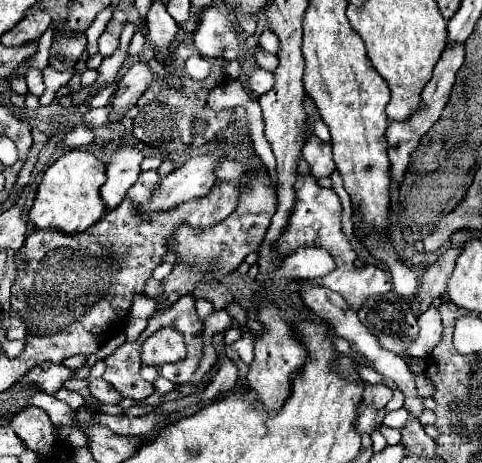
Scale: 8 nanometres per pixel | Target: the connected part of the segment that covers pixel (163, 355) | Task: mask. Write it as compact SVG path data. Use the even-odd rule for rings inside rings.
M174 327L158 329L142 345L142 363L176 363L186 357L184 335Z

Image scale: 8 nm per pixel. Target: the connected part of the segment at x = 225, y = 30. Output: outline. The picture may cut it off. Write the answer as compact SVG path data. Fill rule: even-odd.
M208 7L202 11L198 31L194 33L194 45L204 57L222 59L242 59L238 33L234 33L232 19L218 11L218 7Z

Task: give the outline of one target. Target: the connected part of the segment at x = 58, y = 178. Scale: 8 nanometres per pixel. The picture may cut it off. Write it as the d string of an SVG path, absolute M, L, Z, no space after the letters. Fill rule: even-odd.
M66 151L46 173L38 187L34 205L30 209L30 221L38 229L82 233L102 219L106 205L98 195L102 183L106 183L106 165L88 151Z

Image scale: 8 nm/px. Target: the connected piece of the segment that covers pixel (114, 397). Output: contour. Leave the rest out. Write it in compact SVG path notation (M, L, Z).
M92 379L88 385L90 393L100 401L100 403L108 403L108 405L118 405L124 397L118 395L118 391L114 391L114 387L110 387L110 383L106 383L104 379Z

